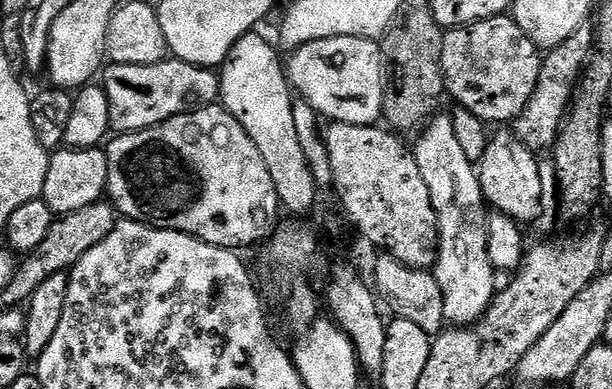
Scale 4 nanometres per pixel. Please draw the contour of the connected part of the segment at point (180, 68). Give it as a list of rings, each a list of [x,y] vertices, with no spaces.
[[[166,58],[150,66],[130,66],[129,64],[112,64],[109,72],[103,73],[102,87],[108,95],[108,105],[112,114],[111,127],[117,133],[141,132],[156,124],[166,122],[172,116],[180,116],[193,108],[203,108],[215,104],[220,99],[220,78],[213,69],[194,66],[175,58]]]

